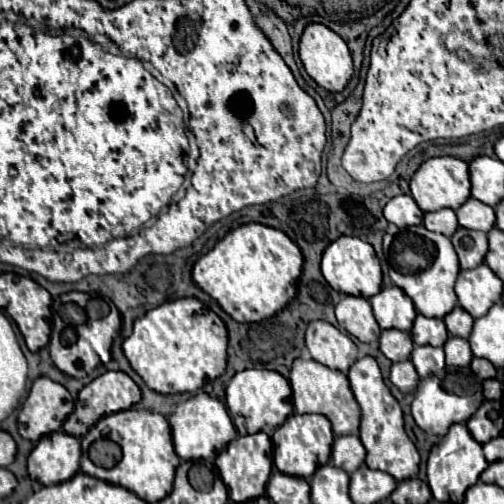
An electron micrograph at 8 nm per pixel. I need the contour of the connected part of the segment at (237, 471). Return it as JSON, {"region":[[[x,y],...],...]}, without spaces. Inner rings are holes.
{"region":[[[264,432],[248,434],[248,436],[238,436],[230,446],[218,454],[216,466],[222,474],[222,480],[228,486],[228,494],[234,502],[246,502],[250,498],[258,498],[266,490],[266,482],[272,472],[272,440]]]}

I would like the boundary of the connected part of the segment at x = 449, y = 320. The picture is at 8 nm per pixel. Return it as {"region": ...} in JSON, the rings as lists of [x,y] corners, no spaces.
{"region":[[[456,306],[450,314],[444,316],[444,324],[450,332],[450,336],[458,336],[458,338],[468,338],[470,330],[472,330],[472,324],[474,324],[474,318],[460,306]]]}

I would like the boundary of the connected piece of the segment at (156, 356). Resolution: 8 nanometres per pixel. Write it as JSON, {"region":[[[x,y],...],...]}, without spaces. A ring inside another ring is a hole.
{"region":[[[196,298],[172,300],[146,312],[134,322],[134,332],[122,344],[132,370],[160,394],[192,392],[220,378],[226,370],[226,346],[224,322]]]}

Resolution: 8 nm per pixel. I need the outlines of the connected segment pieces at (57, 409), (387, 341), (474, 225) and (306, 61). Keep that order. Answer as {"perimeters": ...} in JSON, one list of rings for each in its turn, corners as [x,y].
{"perimeters":[[[[40,376],[34,380],[30,394],[18,414],[20,436],[38,442],[46,434],[60,430],[72,410],[74,398],[70,392],[62,384]]],[[[384,330],[380,336],[380,350],[392,362],[404,362],[410,358],[414,342],[408,332]]],[[[468,198],[458,210],[458,224],[462,228],[468,230],[480,230],[480,232],[488,232],[494,228],[496,224],[496,216],[494,216],[494,208],[490,208],[484,202],[478,202],[476,198]]],[[[324,24],[306,26],[306,30],[302,34],[302,40],[300,40],[300,60],[302,60],[308,76],[320,88],[324,88],[324,90],[328,90],[332,94],[342,92],[348,86],[348,82],[352,80],[352,76],[354,76],[352,56],[350,56],[350,50],[348,50],[346,42],[336,32],[326,28]]]]}

